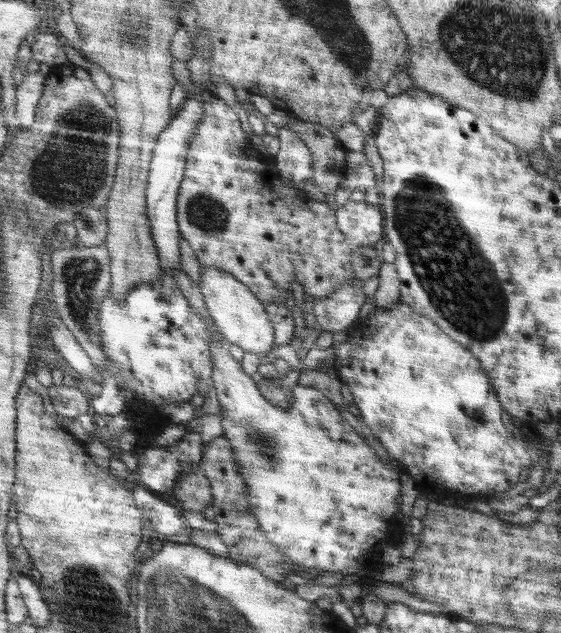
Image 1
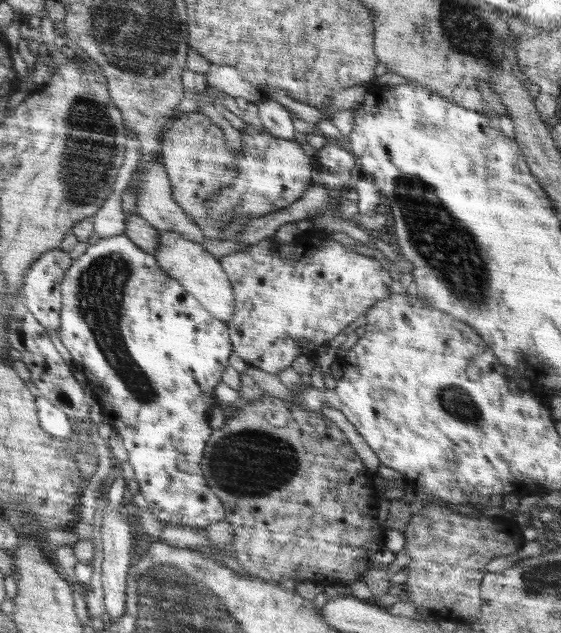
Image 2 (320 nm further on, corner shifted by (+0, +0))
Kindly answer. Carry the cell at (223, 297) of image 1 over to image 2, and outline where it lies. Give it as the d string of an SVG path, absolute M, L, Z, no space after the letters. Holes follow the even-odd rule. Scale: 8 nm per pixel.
M160 233L158 240L158 246L152 255L157 259L161 269L176 281L181 282L181 285L192 293L214 317L226 322L232 319L233 312L236 311L236 298L233 284L222 272L220 262L214 256L210 256L197 241L179 236L178 233Z

